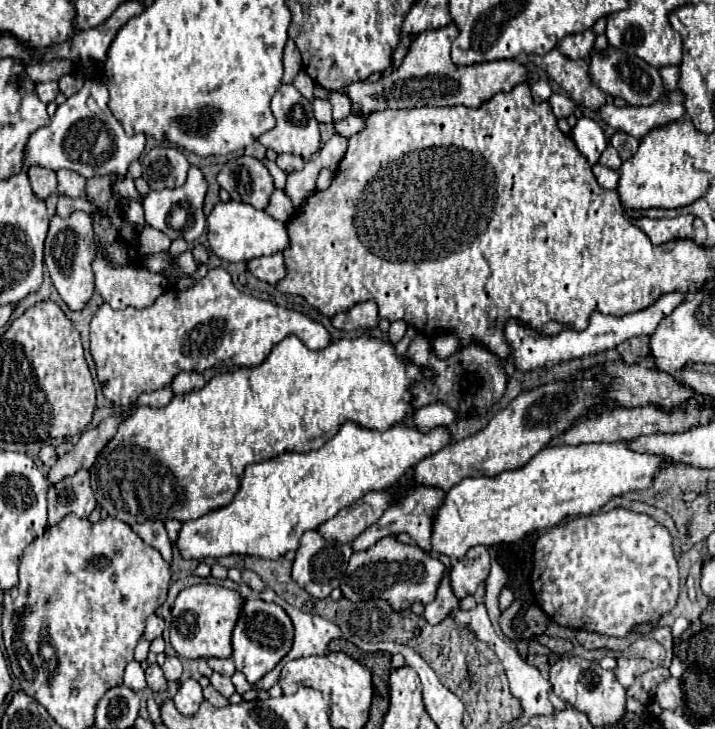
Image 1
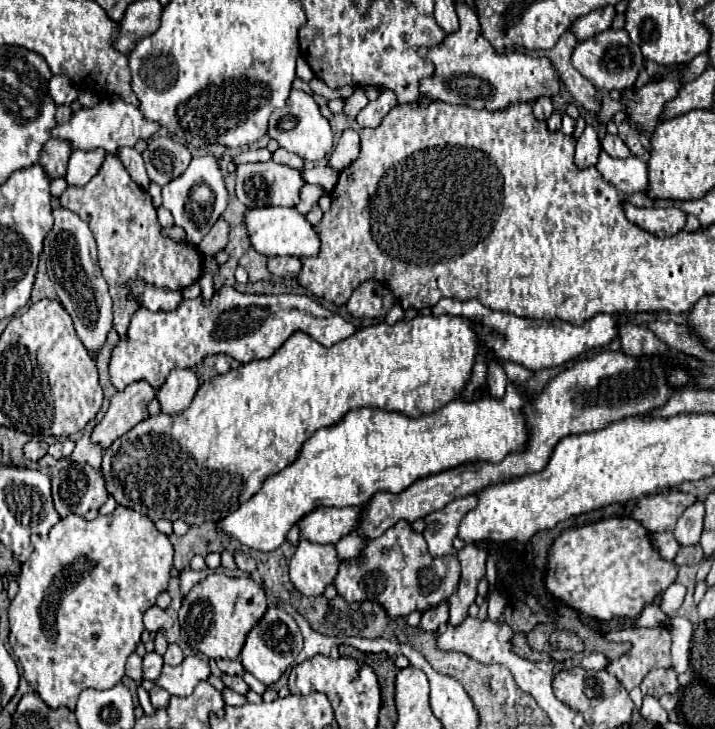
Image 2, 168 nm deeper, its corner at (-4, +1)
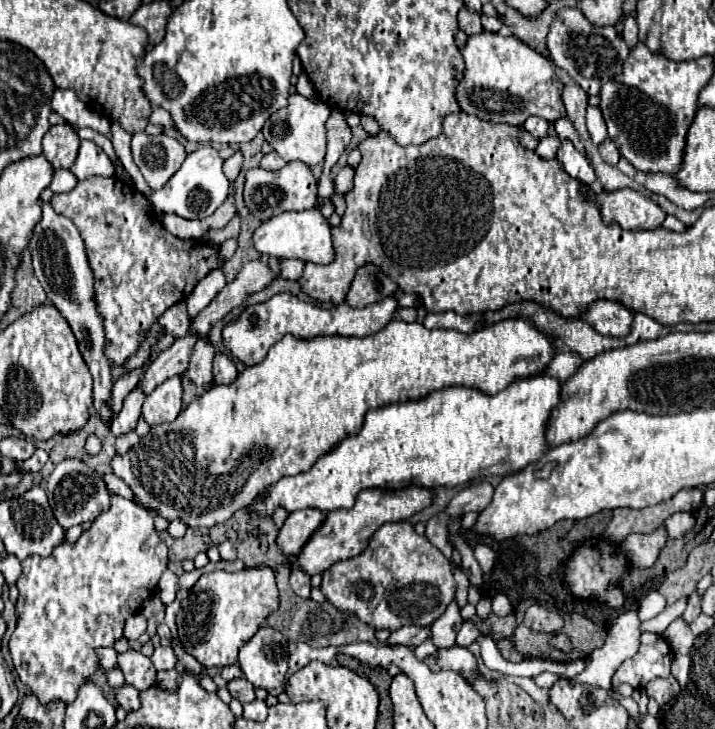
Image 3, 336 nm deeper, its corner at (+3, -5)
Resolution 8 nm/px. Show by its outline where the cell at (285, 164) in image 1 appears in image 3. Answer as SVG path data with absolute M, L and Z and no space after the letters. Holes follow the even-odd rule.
M270 152L270 154L266 154L266 156L260 160L260 166L262 166L264 170L280 170L280 168L286 166L286 162L284 162L276 152Z

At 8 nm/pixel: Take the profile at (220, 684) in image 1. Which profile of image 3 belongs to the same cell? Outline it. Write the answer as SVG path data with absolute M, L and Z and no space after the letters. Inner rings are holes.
M238 678L238 680L230 680L228 682L228 692L232 694L232 698L244 702L252 702L254 700L254 686L250 686L250 682L246 682L246 678Z

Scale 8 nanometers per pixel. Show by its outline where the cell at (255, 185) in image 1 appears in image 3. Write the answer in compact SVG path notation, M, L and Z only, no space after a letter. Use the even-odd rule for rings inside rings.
M288 162L282 170L270 172L264 168L250 168L244 176L244 206L258 220L278 216L286 210L310 210L316 202L316 180L310 168L302 162Z

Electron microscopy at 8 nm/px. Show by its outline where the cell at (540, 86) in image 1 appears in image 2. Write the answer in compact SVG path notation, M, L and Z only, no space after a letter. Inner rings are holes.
M539 98L539 100L535 100L535 104L533 104L533 114L537 116L537 120L547 120L547 118L551 116L551 112L553 112L553 104L551 104L549 98Z

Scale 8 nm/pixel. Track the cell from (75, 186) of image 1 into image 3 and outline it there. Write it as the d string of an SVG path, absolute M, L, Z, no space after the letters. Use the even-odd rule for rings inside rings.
M82 140L78 148L78 158L70 172L82 182L88 176L112 176L114 174L114 164L106 156L106 152L96 146L92 140Z

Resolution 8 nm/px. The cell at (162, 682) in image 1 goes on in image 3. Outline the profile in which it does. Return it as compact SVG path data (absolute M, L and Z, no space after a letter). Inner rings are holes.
M130 650L124 654L118 654L118 666L124 672L126 684L138 690L148 690L156 682L156 668L152 660L146 658L142 652Z

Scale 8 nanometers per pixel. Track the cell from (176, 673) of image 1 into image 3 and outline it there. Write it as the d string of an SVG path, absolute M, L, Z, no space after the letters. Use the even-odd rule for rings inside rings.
M162 644L154 650L152 654L152 664L156 666L156 670L170 670L176 666L176 656L174 656L174 650L172 646L168 644Z

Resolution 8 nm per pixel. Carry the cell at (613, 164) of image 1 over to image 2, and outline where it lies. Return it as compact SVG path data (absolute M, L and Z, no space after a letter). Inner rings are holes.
M607 134L607 136L603 138L601 146L603 146L603 150L605 150L609 156L613 156L613 158L629 158L629 156L631 156L629 148L625 146L625 142L623 142L619 136Z

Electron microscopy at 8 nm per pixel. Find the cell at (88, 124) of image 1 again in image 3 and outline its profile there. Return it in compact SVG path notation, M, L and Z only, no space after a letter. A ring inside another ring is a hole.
M152 110L148 124L156 124L156 126L164 126L164 128L172 128L174 122L170 122L170 114L166 114L166 110Z

